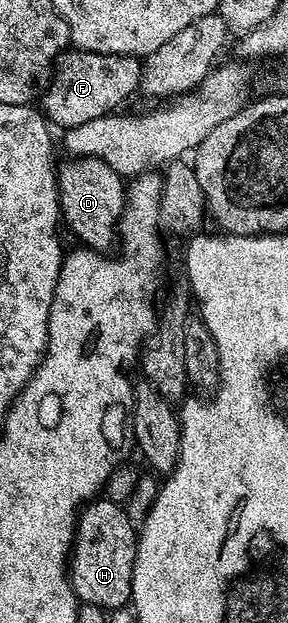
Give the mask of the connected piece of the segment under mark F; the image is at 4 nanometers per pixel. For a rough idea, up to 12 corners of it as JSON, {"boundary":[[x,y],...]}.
{"boundary":[[69,49],[41,111],[53,127],[119,111],[141,59]]}

